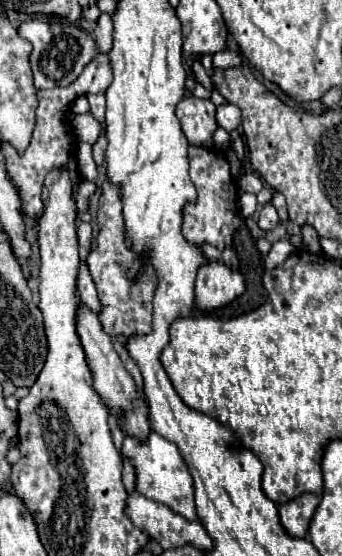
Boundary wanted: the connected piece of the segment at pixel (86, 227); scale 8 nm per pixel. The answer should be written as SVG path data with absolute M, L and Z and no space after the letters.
M80 222L77 226L77 238L81 248L90 251L93 237L92 232L93 230L90 223Z

